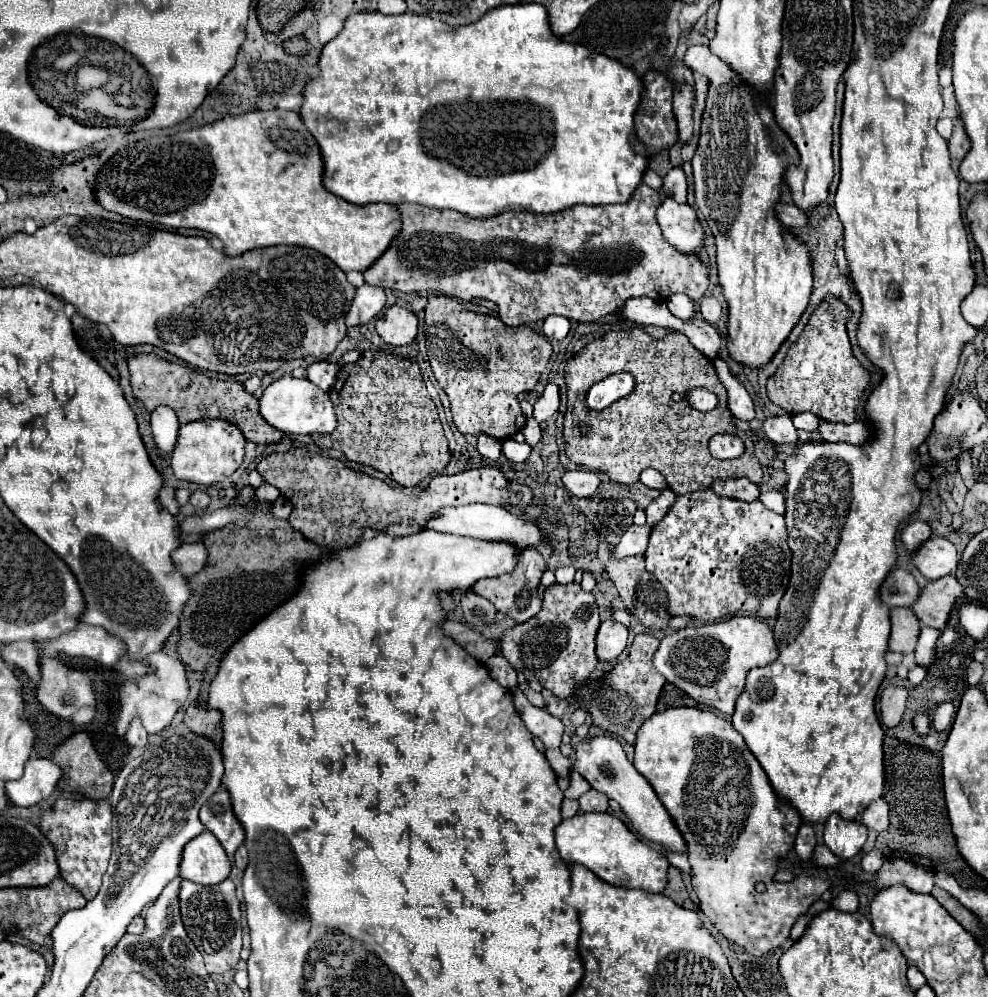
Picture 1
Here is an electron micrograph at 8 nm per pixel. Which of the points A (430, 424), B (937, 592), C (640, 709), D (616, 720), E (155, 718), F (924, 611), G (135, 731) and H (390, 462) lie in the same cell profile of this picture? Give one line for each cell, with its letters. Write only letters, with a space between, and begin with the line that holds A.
A H
B F
C D
E
G

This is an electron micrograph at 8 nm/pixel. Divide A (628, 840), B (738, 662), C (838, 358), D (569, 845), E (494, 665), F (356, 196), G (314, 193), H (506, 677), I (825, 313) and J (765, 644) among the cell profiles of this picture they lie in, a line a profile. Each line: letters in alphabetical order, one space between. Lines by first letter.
A D
B J
C I
E H
F
G

